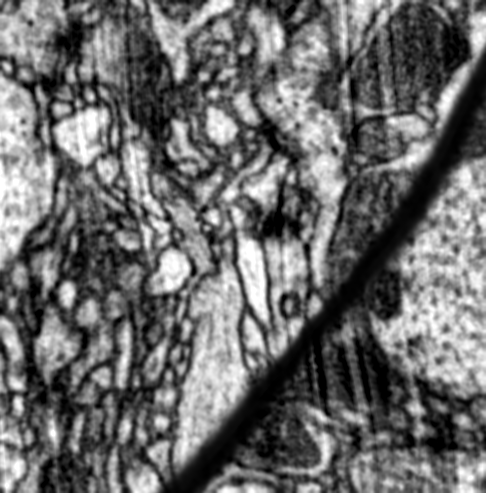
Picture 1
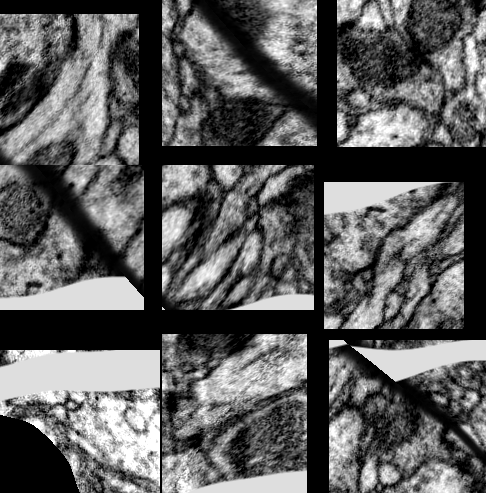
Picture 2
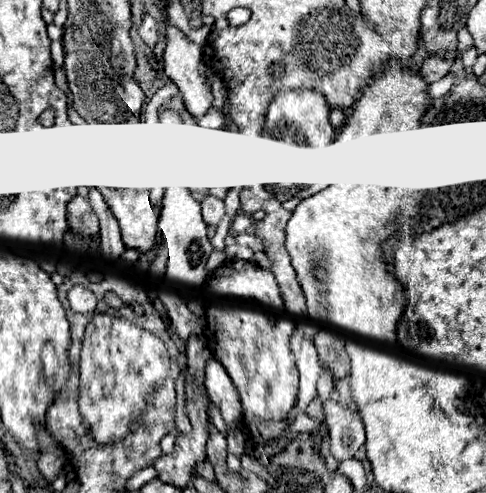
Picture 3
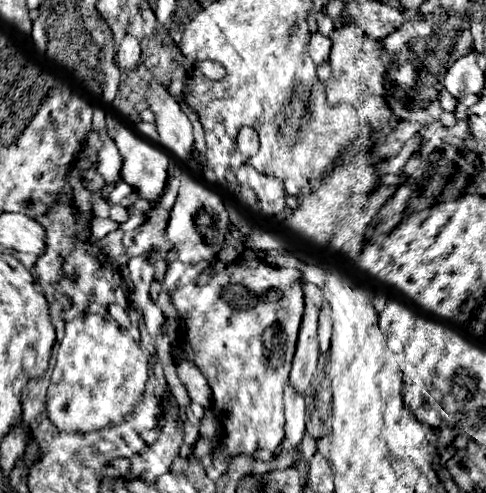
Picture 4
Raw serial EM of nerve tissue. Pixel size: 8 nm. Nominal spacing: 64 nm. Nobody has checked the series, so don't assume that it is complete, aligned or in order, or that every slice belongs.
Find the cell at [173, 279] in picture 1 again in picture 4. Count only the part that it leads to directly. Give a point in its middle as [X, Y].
[177, 275]

